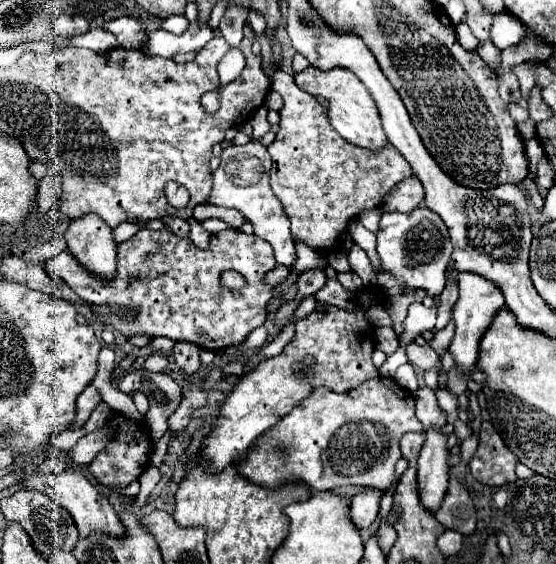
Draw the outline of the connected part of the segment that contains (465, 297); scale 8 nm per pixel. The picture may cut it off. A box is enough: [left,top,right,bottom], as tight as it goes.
[448,272,504,374]

